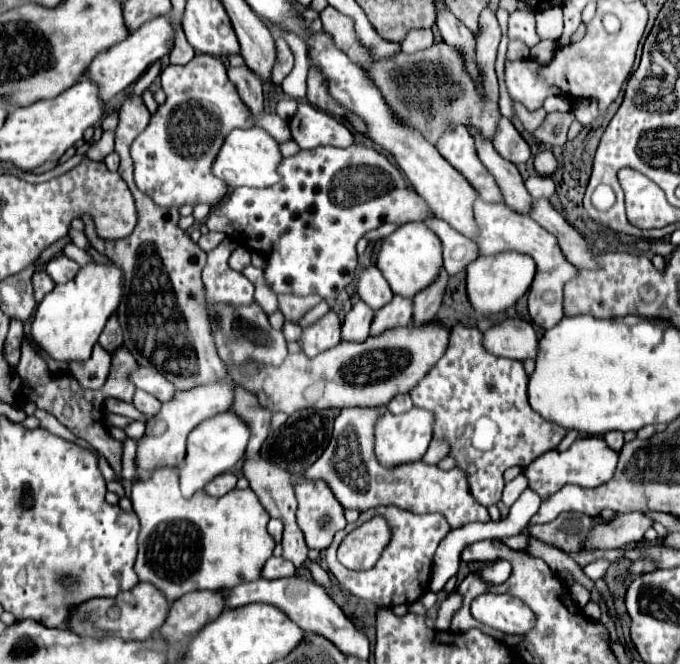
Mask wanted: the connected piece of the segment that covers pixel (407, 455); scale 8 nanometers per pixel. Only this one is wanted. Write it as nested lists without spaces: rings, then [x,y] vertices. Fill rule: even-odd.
[[[413,408],[411,412],[405,412],[401,416],[395,416],[389,410],[385,410],[375,422],[375,456],[377,456],[377,460],[385,468],[419,462],[431,442],[431,422],[433,422],[433,414],[427,410]]]

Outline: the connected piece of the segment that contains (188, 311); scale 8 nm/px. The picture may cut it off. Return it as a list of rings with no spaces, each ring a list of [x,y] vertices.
[[[141,96],[127,98],[121,104],[119,126],[115,130],[115,152],[121,158],[119,174],[127,182],[137,202],[137,226],[127,238],[105,240],[95,234],[95,224],[89,216],[83,216],[85,234],[91,246],[111,258],[123,270],[123,298],[117,308],[119,322],[129,322],[125,328],[125,348],[131,350],[139,366],[155,368],[177,390],[189,390],[201,384],[227,380],[227,366],[217,356],[209,320],[205,314],[205,288],[201,282],[201,270],[205,266],[205,252],[177,226],[177,208],[161,208],[143,194],[133,182],[133,160],[129,148],[133,140],[147,128],[151,114],[145,108]]]

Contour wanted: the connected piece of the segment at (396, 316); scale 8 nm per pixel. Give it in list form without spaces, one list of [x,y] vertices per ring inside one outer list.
[[[393,296],[393,300],[375,312],[371,322],[371,336],[383,334],[387,330],[409,326],[411,322],[411,298]]]

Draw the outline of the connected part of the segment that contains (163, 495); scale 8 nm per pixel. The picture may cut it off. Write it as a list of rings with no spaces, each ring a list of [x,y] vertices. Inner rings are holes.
[[[159,468],[149,480],[135,482],[131,488],[133,510],[141,522],[139,532],[139,556],[135,562],[135,572],[141,582],[151,582],[157,590],[165,594],[169,602],[175,602],[181,594],[193,590],[221,590],[237,586],[243,582],[259,580],[265,562],[273,556],[275,540],[267,532],[269,514],[263,510],[261,502],[255,498],[253,490],[231,490],[223,498],[207,496],[203,490],[195,492],[193,498],[183,498],[179,490],[177,468]]]

